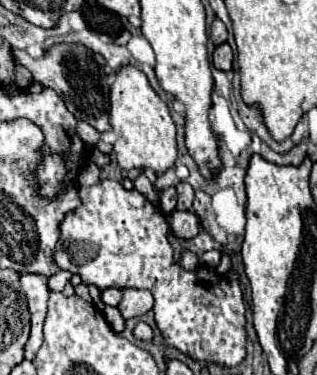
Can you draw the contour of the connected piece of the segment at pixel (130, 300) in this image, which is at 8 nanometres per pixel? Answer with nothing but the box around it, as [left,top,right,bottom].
[118,287,152,319]

